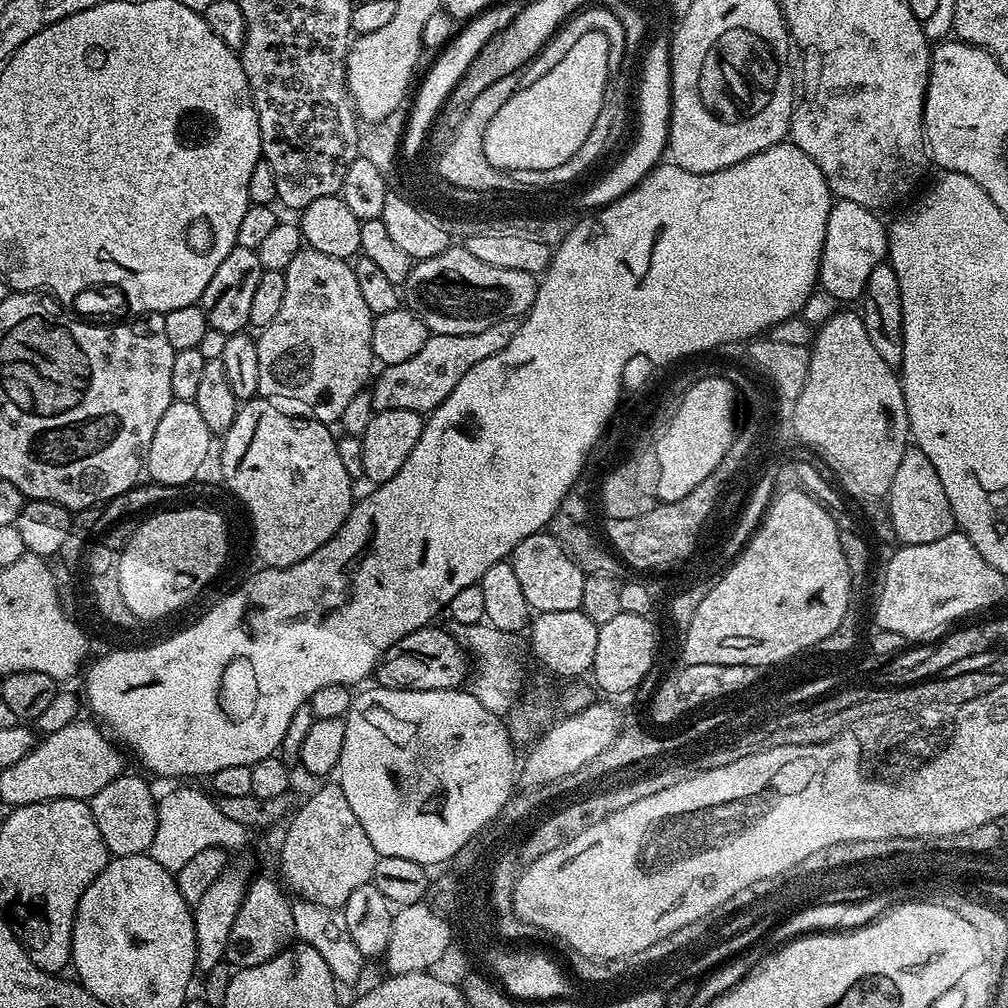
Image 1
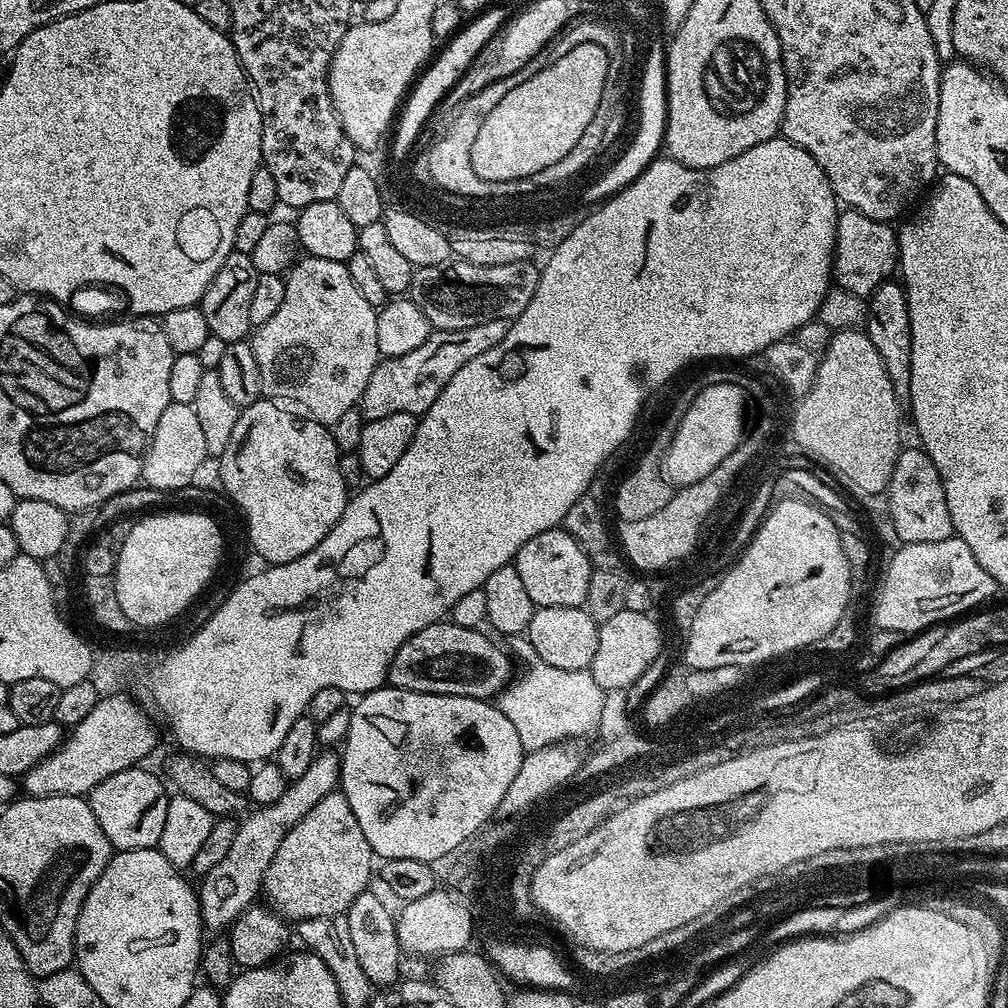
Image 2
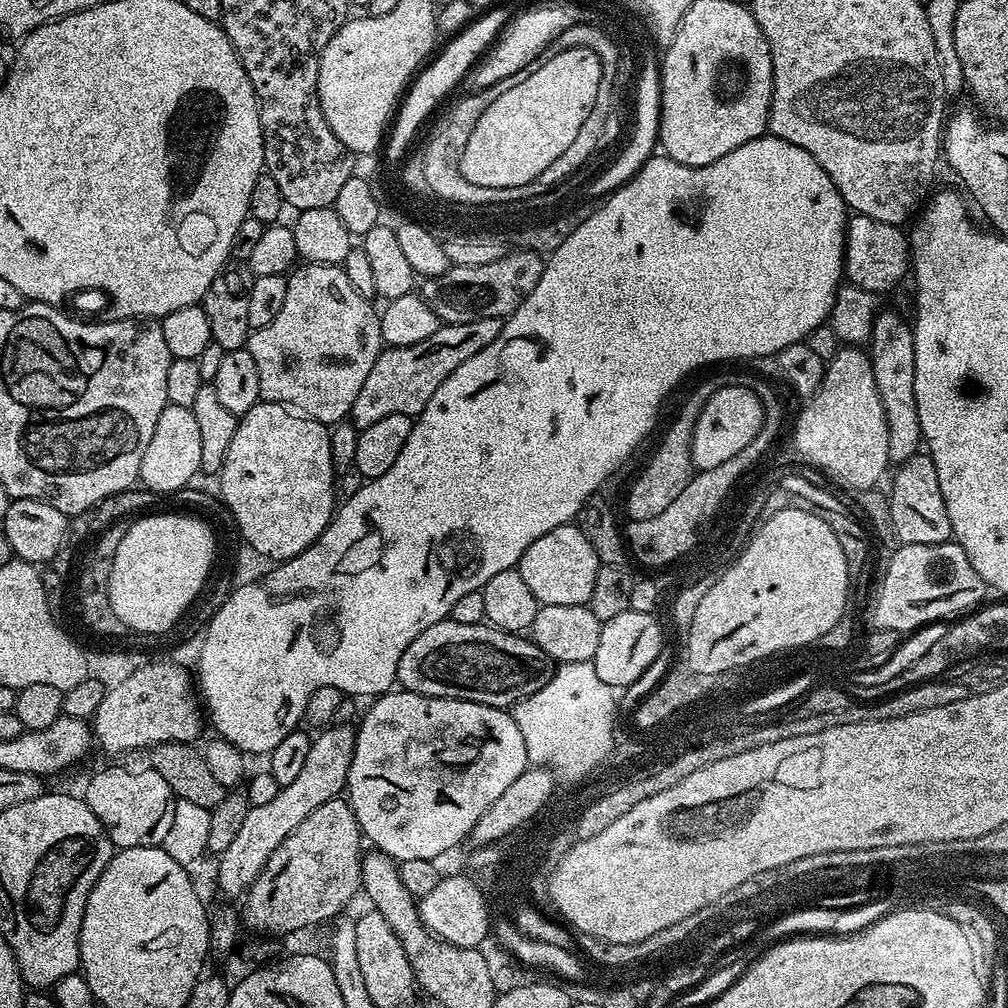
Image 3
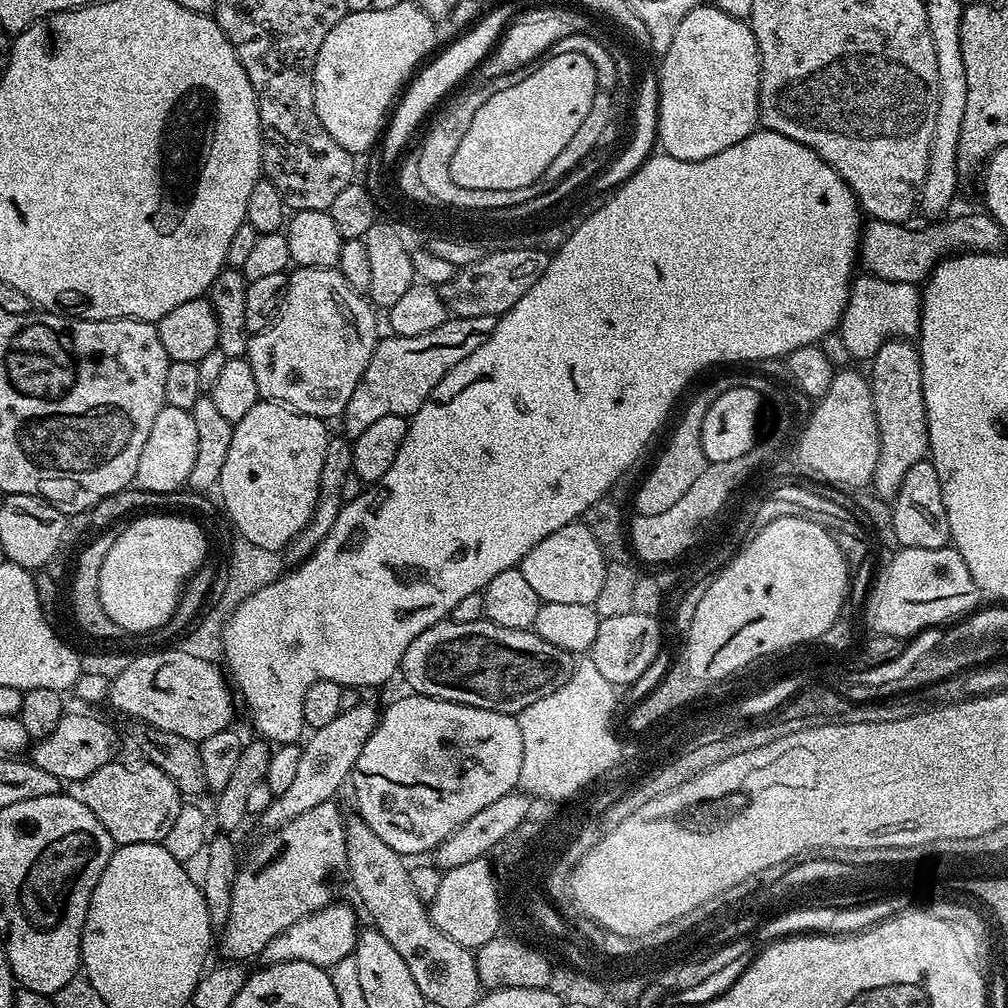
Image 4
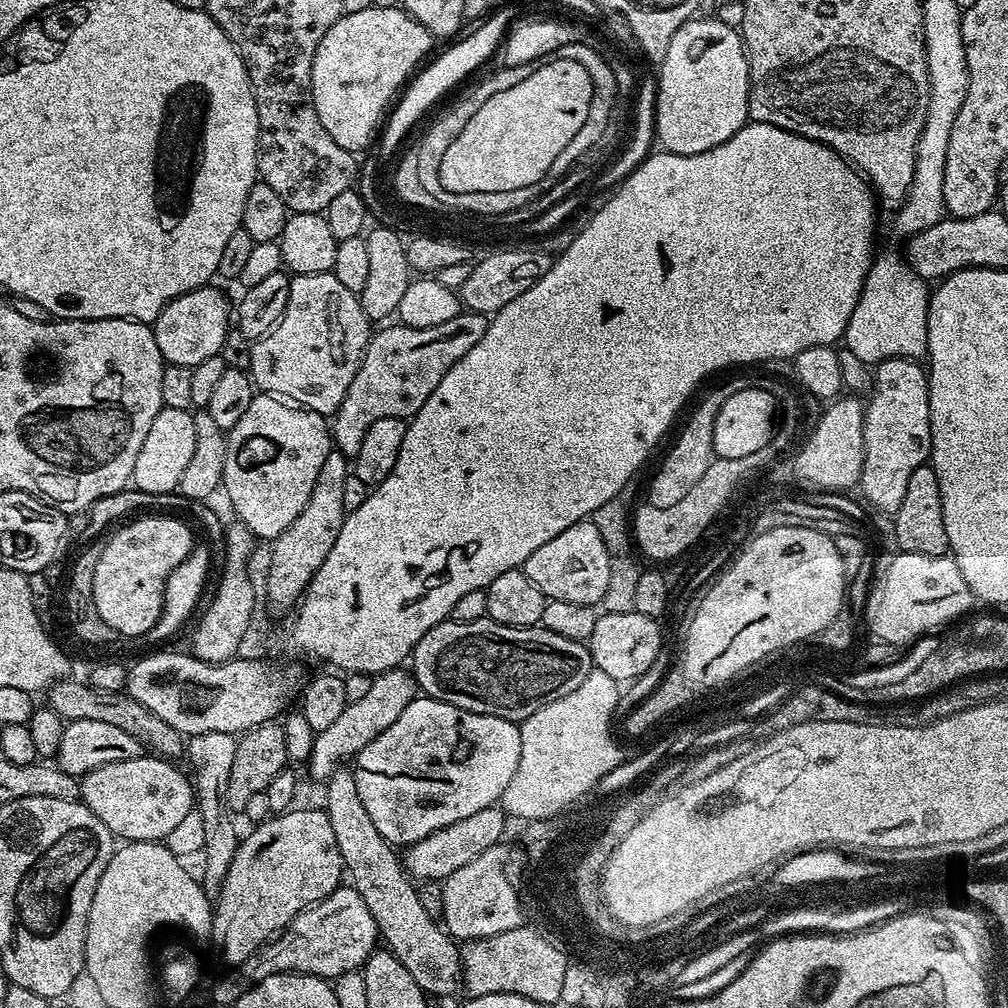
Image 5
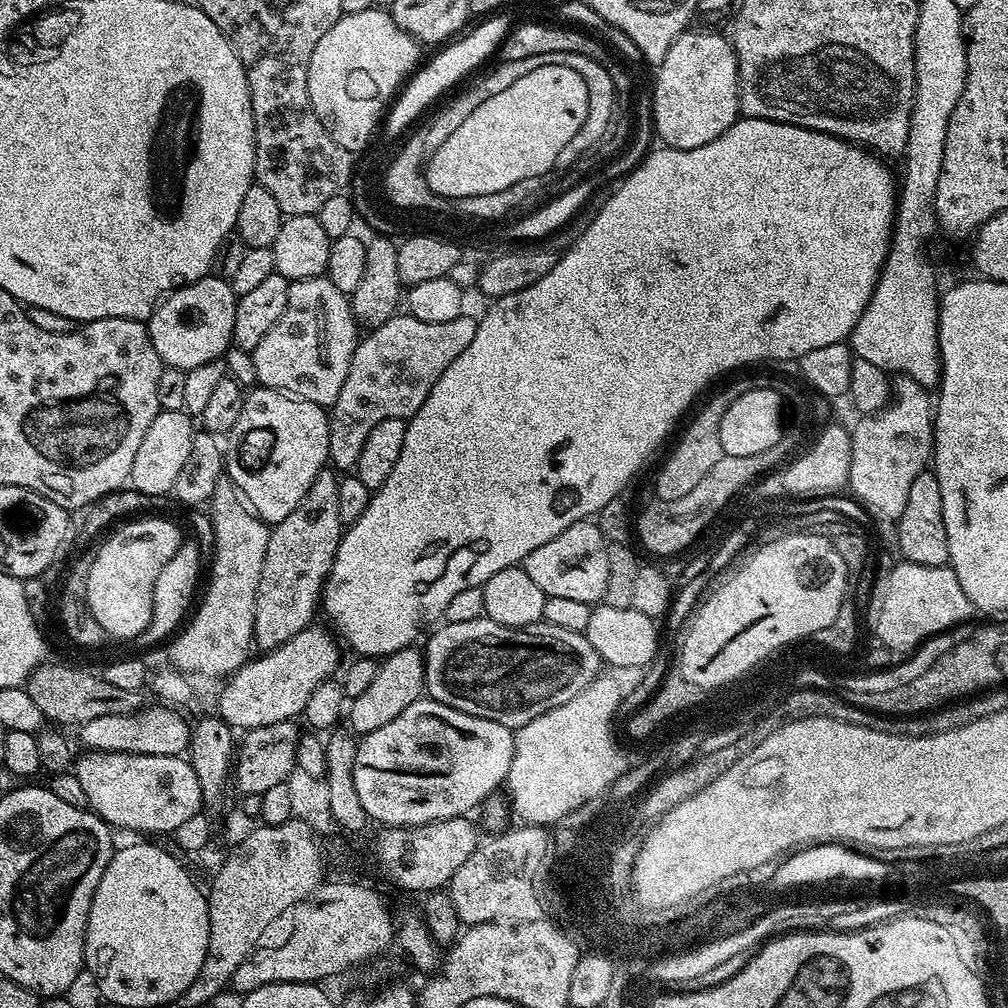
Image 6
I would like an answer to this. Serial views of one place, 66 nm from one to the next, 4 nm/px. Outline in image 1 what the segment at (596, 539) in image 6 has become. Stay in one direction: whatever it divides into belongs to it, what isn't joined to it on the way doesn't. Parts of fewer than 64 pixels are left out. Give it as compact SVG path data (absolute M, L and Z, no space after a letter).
M551 531L535 532L530 534L530 538L522 538L522 542L518 542L518 546L512 551L510 563L514 575L522 585L522 594L526 594L526 602L533 613L554 610L580 611L586 574L565 554L562 546L552 537Z

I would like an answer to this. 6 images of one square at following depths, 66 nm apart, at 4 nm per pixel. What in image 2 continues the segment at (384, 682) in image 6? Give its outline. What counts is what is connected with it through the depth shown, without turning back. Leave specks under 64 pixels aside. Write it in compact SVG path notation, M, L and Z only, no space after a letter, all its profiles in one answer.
M317 751L306 769L306 774L291 781L282 798L278 798L278 802L257 807L257 812L249 811L237 823L234 842L226 853L226 858L222 858L222 862L218 862L218 866L214 866L214 870L205 874L198 884L200 918L204 921L205 933L227 933L232 923L246 909L257 903L266 878L266 870L270 870L270 862L274 862L274 854L282 838L286 838L292 827L302 822L302 818L306 818L306 814L310 814L310 810L314 810L314 806L318 806L318 802L322 802L326 794L337 791L341 783L340 773L341 757L335 751Z

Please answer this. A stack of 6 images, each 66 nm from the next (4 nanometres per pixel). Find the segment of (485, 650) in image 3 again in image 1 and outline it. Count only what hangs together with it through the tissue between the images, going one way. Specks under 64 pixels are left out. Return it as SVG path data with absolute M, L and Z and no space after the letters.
M437 626L419 628L406 638L394 642L380 659L374 680L381 688L403 688L410 691L459 689L468 676L466 649L451 631L443 632Z

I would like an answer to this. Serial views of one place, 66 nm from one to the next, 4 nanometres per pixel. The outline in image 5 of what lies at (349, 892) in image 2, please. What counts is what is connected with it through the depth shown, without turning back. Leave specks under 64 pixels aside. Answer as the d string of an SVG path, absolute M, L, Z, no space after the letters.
M293 807L291 810L279 814L269 815L269 820L264 820L252 833L241 839L239 846L234 854L234 862L230 862L230 870L226 874L226 878L220 887L220 893L214 897L214 911L212 913L212 934L210 937L211 947L216 947L216 956L224 963L224 966L235 966L246 962L246 958L250 958L250 954L254 954L266 941L271 940L281 928L285 928L295 916L302 910L306 910L311 904L316 904L322 898L326 898L334 889L341 887L342 877L345 875L346 869L340 851L338 850L338 842L334 842L334 830L330 827L330 818L323 807L316 808L299 808Z

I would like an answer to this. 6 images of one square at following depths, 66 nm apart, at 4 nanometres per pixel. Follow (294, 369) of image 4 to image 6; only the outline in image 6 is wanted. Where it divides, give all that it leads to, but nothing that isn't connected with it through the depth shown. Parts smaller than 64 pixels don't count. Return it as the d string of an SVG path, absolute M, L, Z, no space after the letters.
M327 275L291 281L286 294L286 310L282 310L282 318L278 318L278 322L272 327L270 334L266 334L262 338L262 342L258 342L256 349L251 352L259 383L265 388L277 388L279 392L286 392L290 396L299 396L302 400L309 400L321 406L331 406L338 398L338 390L342 390L342 382L346 382L346 374L350 370L350 362L354 358L354 350L358 343L356 331L358 331L358 325L352 313L349 297L342 290L338 290L338 286L334 286L334 282L330 282Z

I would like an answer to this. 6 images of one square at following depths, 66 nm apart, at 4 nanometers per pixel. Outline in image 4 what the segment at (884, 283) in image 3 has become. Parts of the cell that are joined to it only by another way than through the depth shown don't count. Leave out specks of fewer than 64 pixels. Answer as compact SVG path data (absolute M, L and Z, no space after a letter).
M980 212L973 216L956 216L953 220L944 218L939 222L929 223L932 224L929 228L912 228L913 226L869 219L860 233L859 263L867 275L890 282L919 285L927 281L941 260L953 254L1004 252L1005 229L1001 228L994 217Z

